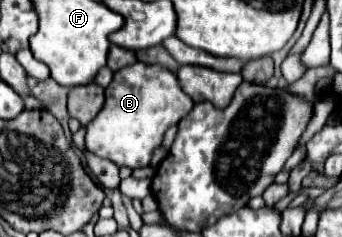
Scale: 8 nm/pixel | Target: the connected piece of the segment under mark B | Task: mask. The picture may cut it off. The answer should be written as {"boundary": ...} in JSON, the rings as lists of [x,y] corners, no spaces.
{"boundary":[[[132,63],[128,67],[122,67],[114,73],[114,79],[110,87],[106,87],[106,101],[96,119],[88,123],[86,127],[86,149],[102,159],[108,159],[116,163],[118,167],[146,167],[150,163],[152,151],[162,145],[162,137],[166,129],[174,123],[178,123],[188,111],[194,107],[194,101],[180,89],[176,73],[166,69],[164,65],[146,65],[146,63]]]}

